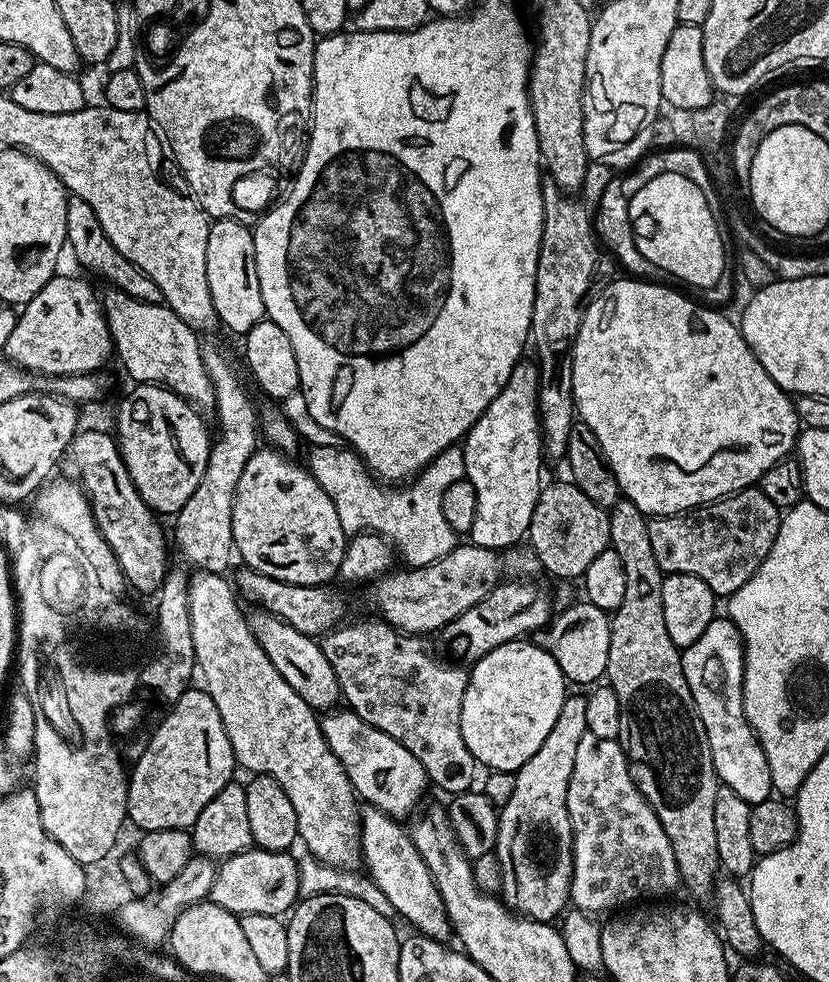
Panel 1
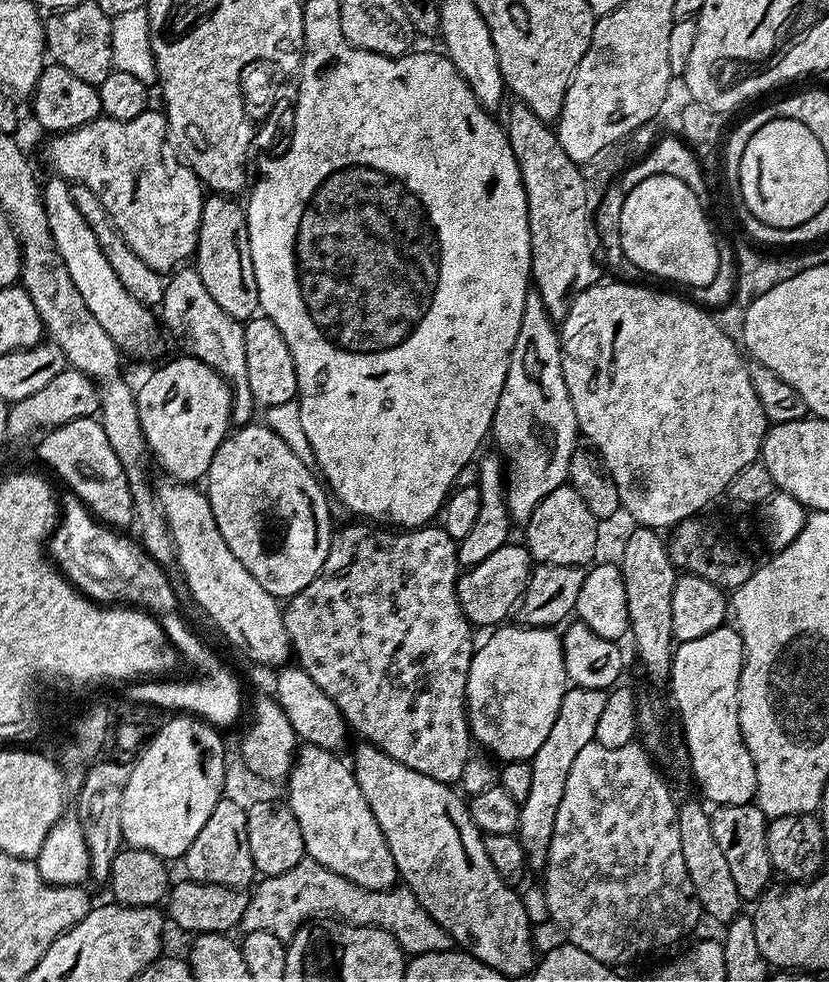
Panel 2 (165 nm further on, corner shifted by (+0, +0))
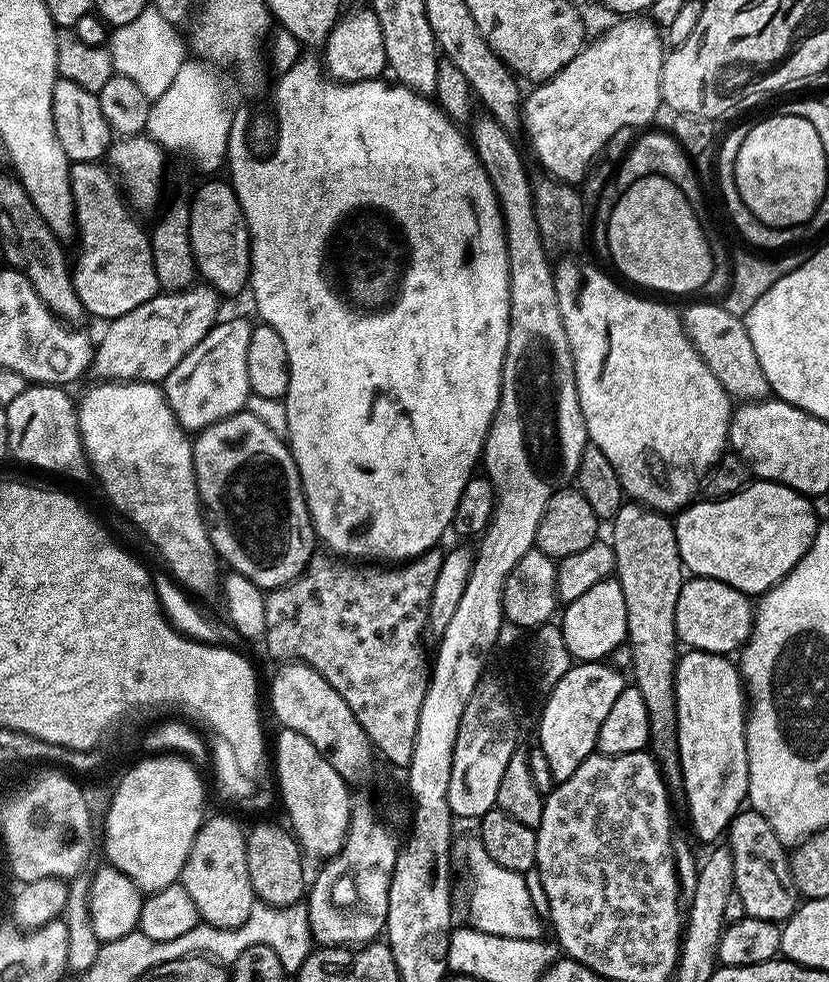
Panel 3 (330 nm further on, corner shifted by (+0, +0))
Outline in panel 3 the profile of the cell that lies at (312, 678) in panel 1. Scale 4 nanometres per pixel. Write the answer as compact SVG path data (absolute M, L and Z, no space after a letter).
M109 380L107 382L96 382L93 383L93 385L93 388L90 389L84 397L79 397L76 417L78 418L78 422L80 423L80 437L82 438L82 442L84 443L84 453L88 456L88 463L90 465L91 471L94 473L94 476L97 476L97 478L100 479L100 484L102 487L104 487L105 494L108 495L110 499L112 499L113 506L116 507L118 511L125 512L125 514L128 515L129 518L132 519L133 522L136 523L142 531L144 531L145 538L148 539L149 542L152 543L158 551L160 551L161 558L164 559L166 563L168 563L168 565L166 565L167 571L171 573L177 584L183 586L185 589L187 589L189 593L192 594L197 594L196 592L212 592L215 590L215 588L217 591L218 585L221 583L222 580L222 571L220 572L220 568L222 569L222 564L217 557L214 546L210 542L210 534L208 533L208 526L204 518L204 510L200 506L200 495L198 494L198 490L196 489L196 475L194 474L192 440L190 439L189 433L185 432L184 427L182 427L181 424L179 424L178 421L176 421L176 419L174 418L174 414L170 410L170 406L168 405L168 403L166 402L166 398L164 397L163 387L161 387L159 383L149 382L147 380Z

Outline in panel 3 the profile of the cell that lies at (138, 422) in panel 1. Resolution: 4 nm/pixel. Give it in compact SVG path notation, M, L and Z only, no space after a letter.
M236 316L233 320L221 319L162 381L166 402L185 432L198 433L222 418L245 411L250 395L246 350L250 347L253 327L253 321L244 316Z

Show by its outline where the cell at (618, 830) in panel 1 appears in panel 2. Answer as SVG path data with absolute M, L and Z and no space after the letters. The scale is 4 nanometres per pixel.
M595 742L582 746L578 758L574 758L574 766L570 766L570 774L566 778L566 791L562 794L562 803L558 806L558 818L554 818L554 834L550 838L548 860L542 869L542 887L546 894L548 915L562 929L567 943L578 946L578 950L586 950L590 958L605 966L628 964L635 956L644 956L655 948L668 948L671 944L678 943L699 920L702 920L700 903L686 874L686 861L682 859L682 838L676 821L678 804L677 801L672 801L672 792L668 789L667 782L660 777L660 773L661 769L649 756L643 743L633 742L613 748Z

